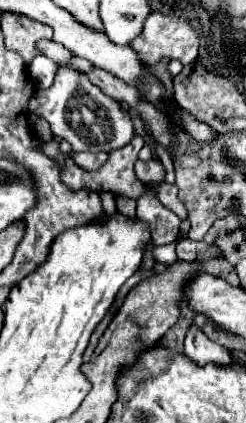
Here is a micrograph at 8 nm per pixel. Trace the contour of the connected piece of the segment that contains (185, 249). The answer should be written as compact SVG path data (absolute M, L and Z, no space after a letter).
M180 239L178 245L176 245L178 259L182 259L182 261L194 261L196 255L198 255L196 247L198 247L196 241L192 241L192 239Z

